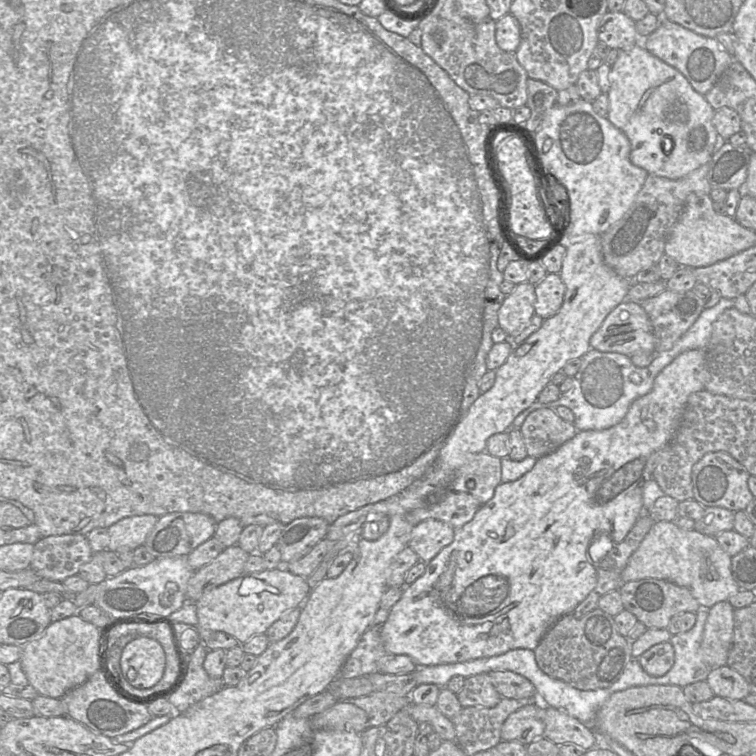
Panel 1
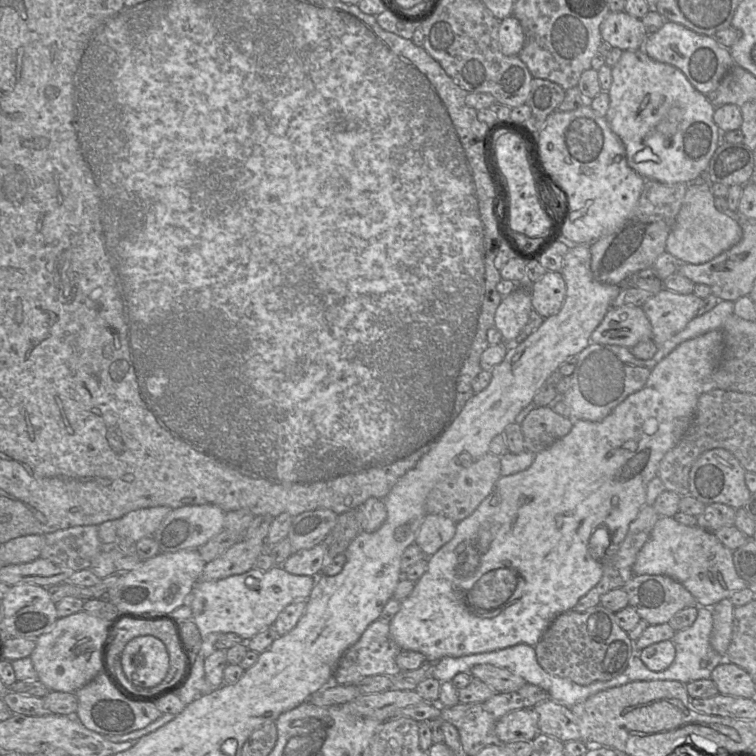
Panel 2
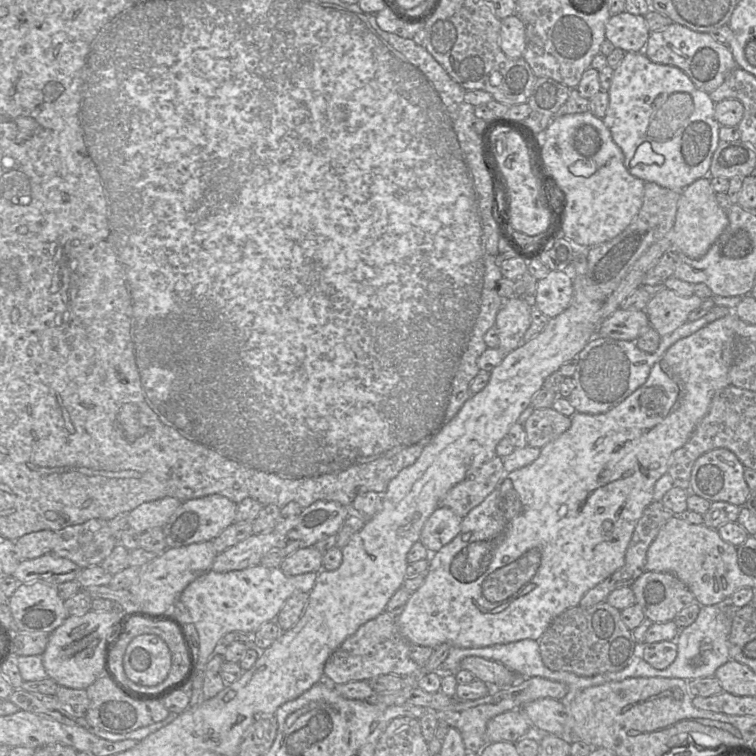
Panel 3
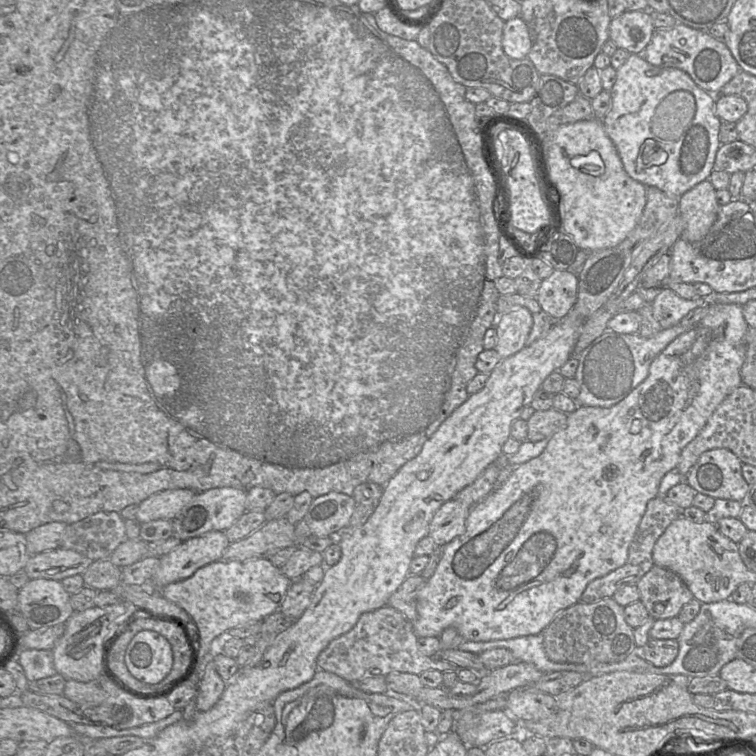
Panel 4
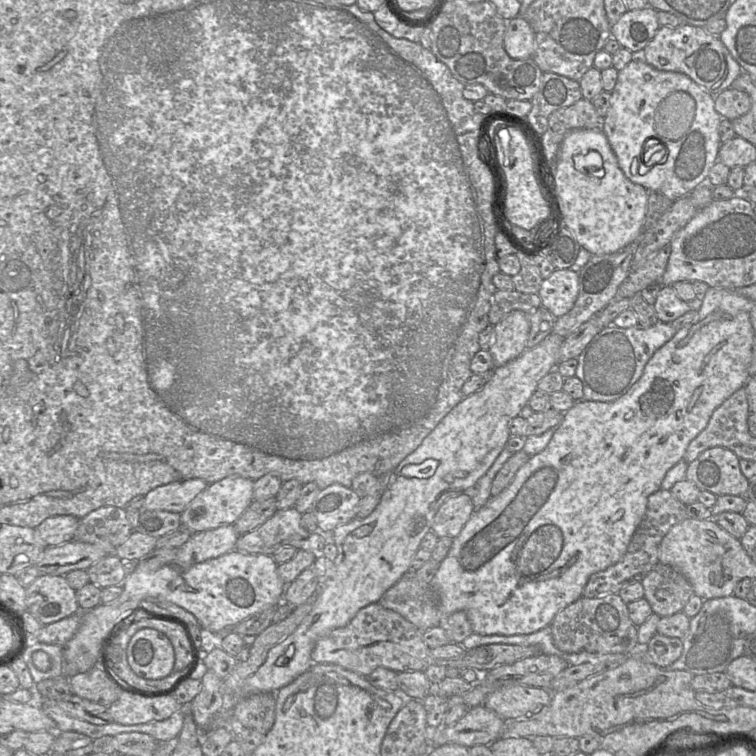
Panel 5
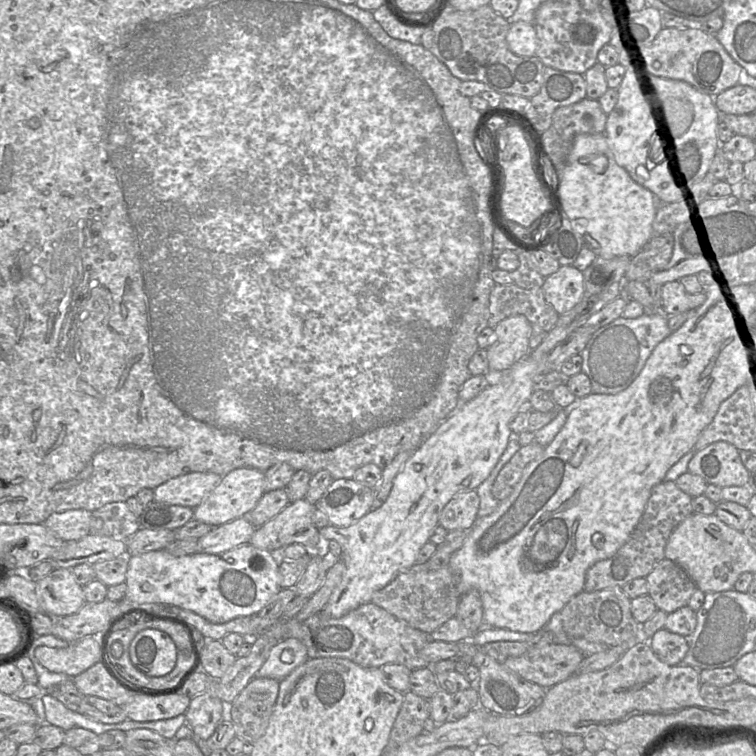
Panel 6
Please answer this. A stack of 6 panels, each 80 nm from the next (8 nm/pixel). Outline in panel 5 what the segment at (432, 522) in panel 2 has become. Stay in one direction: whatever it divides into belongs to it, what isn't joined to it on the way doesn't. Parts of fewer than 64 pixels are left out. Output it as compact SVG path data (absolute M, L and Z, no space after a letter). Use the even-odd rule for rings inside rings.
M463 492L448 498L438 509L431 530L440 538L456 538L474 512L471 494Z

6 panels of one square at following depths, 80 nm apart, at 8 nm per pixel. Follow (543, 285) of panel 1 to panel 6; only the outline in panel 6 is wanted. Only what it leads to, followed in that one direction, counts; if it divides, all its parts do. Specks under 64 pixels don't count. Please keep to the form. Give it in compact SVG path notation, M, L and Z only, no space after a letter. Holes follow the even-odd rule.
M573 265L560 266L544 279L544 298L561 316L572 310L581 300L584 291L583 272Z

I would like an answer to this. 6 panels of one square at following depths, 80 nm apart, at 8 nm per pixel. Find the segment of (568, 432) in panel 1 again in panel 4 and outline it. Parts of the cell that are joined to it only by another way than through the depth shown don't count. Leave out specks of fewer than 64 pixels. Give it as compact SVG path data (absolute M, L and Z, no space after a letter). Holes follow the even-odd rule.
M551 407L548 410L535 411L527 420L527 440L537 442L550 439L555 433L565 428L567 414Z

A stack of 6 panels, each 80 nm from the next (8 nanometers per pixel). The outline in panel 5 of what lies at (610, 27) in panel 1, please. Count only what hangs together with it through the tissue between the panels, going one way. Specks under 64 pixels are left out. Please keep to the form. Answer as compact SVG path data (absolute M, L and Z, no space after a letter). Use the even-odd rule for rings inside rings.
M649 5L642 9L627 10L611 26L612 36L631 52L644 49L661 27L657 12Z

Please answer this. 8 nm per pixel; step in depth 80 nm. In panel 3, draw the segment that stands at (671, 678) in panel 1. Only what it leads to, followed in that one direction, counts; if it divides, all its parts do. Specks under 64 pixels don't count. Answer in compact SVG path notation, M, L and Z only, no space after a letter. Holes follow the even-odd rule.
M729 601L715 605L701 606L696 620L689 626L680 629L675 642L677 655L670 666L652 677L681 678L691 680L714 676L716 670L729 658L729 634L734 618L735 608Z

